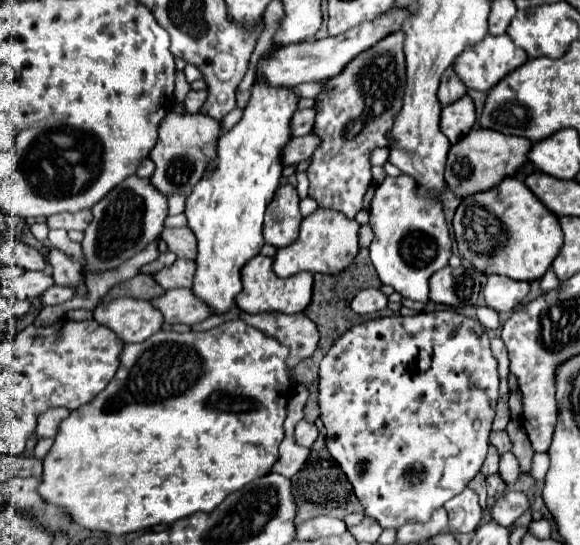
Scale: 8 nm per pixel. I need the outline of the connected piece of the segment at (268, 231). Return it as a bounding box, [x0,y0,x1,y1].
[264,184,302,248]

